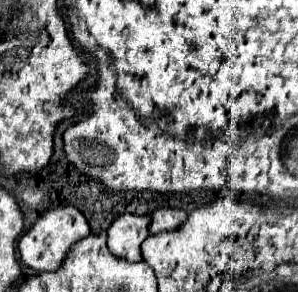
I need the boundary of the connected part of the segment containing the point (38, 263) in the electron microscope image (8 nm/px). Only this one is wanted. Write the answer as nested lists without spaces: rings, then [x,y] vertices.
[[[75,206],[51,208],[41,214],[41,218],[35,222],[35,226],[29,232],[25,232],[21,236],[21,240],[19,240],[21,262],[37,272],[57,270],[57,268],[61,268],[63,260],[67,258],[69,248],[75,246],[81,238],[87,238],[89,234],[91,234],[91,226],[89,226],[87,218]]]

